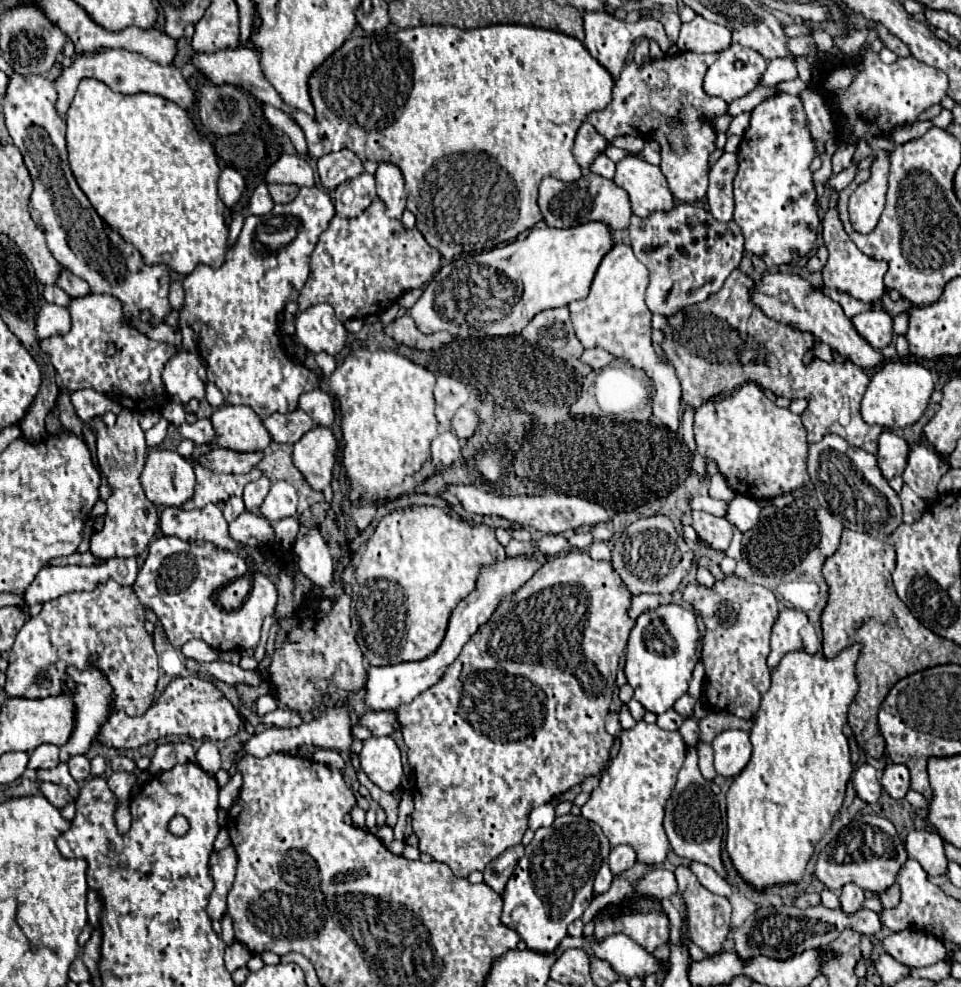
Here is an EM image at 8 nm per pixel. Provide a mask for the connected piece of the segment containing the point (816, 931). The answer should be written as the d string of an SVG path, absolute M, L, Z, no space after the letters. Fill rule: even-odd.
M779 905L779 907L759 907L741 927L733 929L733 951L737 957L777 957L779 961L785 961L785 957L793 957L797 953L803 953L805 949L817 949L823 943L831 943L839 937L843 929L855 929L863 935L875 935L881 931L881 921L875 911L861 909L855 915L845 913L839 909L827 909L823 905L815 905L809 909L797 909L793 905Z

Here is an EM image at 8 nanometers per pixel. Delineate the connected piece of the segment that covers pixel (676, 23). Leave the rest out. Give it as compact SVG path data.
M663 11L661 17L659 17L659 21L663 23L667 37L669 37L671 41L677 41L677 37L679 37L679 29L681 29L679 13L675 13L675 11Z

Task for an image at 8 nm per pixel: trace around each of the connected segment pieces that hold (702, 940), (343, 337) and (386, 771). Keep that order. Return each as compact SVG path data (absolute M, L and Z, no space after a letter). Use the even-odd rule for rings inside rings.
M677 867L675 869L675 877L679 883L679 893L683 895L683 901L687 903L687 921L689 921L689 937L695 945L699 945L703 949L703 953L707 957L711 957L713 953L723 953L725 951L725 941L729 937L729 923L731 923L731 903L725 897L713 895L711 891L707 891L705 887L701 887L701 883L697 881L697 877L689 871L689 867Z
M313 305L295 315L295 337L309 351L327 351L337 355L347 341L347 331L341 321L337 321L331 305Z
M369 737L363 741L361 767L385 793L393 793L403 777L401 751L393 737Z

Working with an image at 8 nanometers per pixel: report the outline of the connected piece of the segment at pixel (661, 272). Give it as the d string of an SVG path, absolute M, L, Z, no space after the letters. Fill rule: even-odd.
M687 203L677 205L669 213L653 213L645 219L633 215L629 237L635 257L649 269L647 307L651 313L665 317L717 293L743 259L743 235L737 223L719 223L709 211Z

